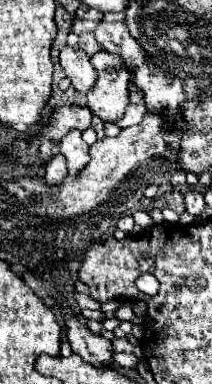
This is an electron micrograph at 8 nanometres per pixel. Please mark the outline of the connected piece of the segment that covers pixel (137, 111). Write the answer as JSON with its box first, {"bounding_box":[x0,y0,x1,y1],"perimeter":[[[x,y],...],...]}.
{"bounding_box":[115,78,145,128],"perimeter":[[[133,78],[129,82],[129,106],[125,108],[125,114],[115,122],[119,128],[129,128],[129,126],[135,126],[143,120],[145,116],[145,100],[143,100],[143,94],[141,90],[137,90],[137,86],[133,86]]]}

